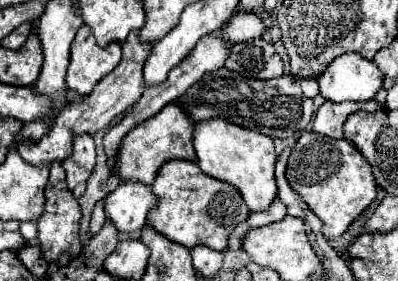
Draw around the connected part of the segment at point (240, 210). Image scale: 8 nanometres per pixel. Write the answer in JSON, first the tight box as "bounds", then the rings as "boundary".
{"bounds":[148,160,250,252],"boundary":[[[190,160],[166,162],[166,166],[162,166],[158,172],[152,190],[156,196],[156,206],[148,214],[148,224],[172,242],[186,248],[202,244],[216,252],[224,252],[228,248],[228,236],[232,230],[250,214],[246,202],[234,186],[204,174],[198,164]]]}

